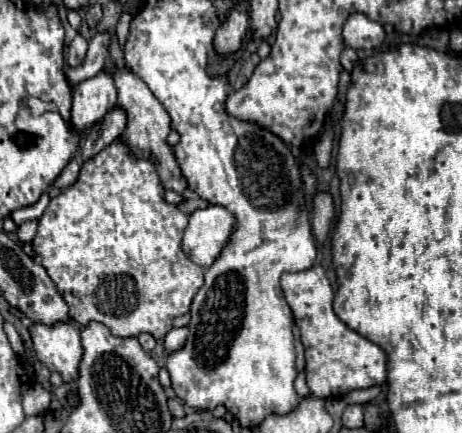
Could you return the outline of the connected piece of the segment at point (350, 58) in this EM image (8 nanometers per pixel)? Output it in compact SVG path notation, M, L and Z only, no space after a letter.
M352 48L344 49L344 52L342 52L342 56L340 56L340 64L342 64L342 68L344 68L344 70L348 72L351 72L356 62L358 62L356 50L352 50Z

